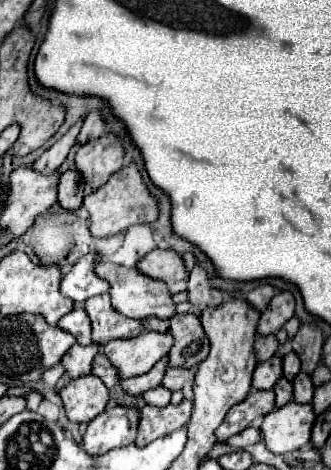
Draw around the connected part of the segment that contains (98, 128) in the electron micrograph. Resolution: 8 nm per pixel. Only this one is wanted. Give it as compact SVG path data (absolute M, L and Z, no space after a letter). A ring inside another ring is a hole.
M92 110L84 120L84 126L82 126L80 134L78 134L78 142L84 144L84 142L88 142L92 138L98 138L98 136L104 134L104 130L106 130L106 122L104 122L100 110Z

